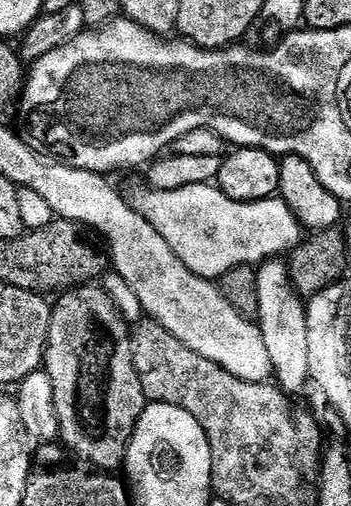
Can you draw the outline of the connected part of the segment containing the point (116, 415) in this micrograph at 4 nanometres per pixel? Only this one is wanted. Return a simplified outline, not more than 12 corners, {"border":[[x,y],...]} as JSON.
{"border":[[103,285],[52,306],[59,441],[119,471],[146,405]]}

